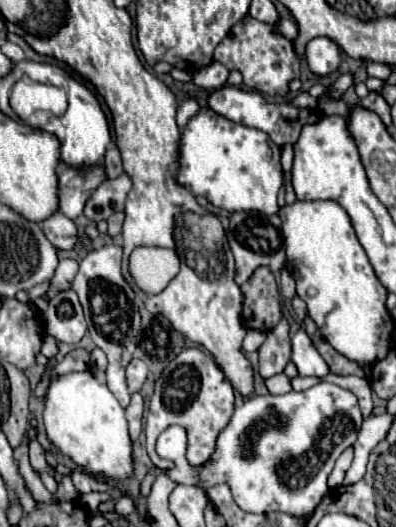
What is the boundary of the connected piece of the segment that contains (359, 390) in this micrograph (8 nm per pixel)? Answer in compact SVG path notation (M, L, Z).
M329 373L325 377L327 381L343 387L343 389L349 389L357 399L359 399L359 407L361 407L361 413L363 417L371 415L373 411L373 399L371 399L371 385L367 379L363 377L355 377L355 375L347 375L347 377L341 377L341 375L333 375Z

